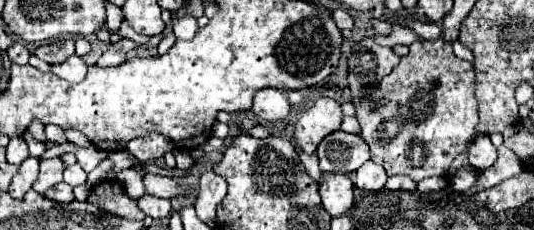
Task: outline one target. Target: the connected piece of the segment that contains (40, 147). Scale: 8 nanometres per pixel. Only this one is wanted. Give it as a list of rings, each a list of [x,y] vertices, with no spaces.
[[[28,130],[21,137],[28,145],[30,157],[39,158],[46,150],[45,143],[36,141]]]

